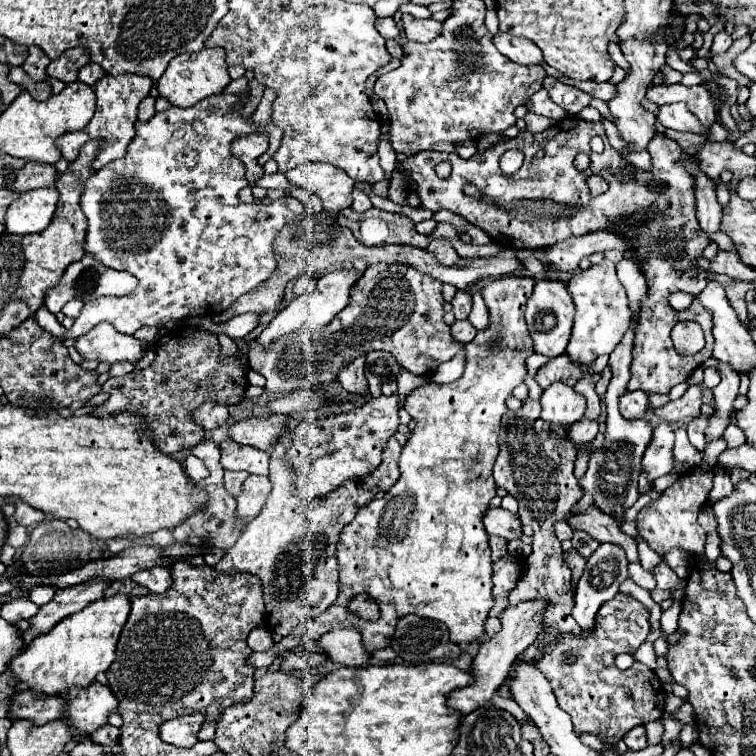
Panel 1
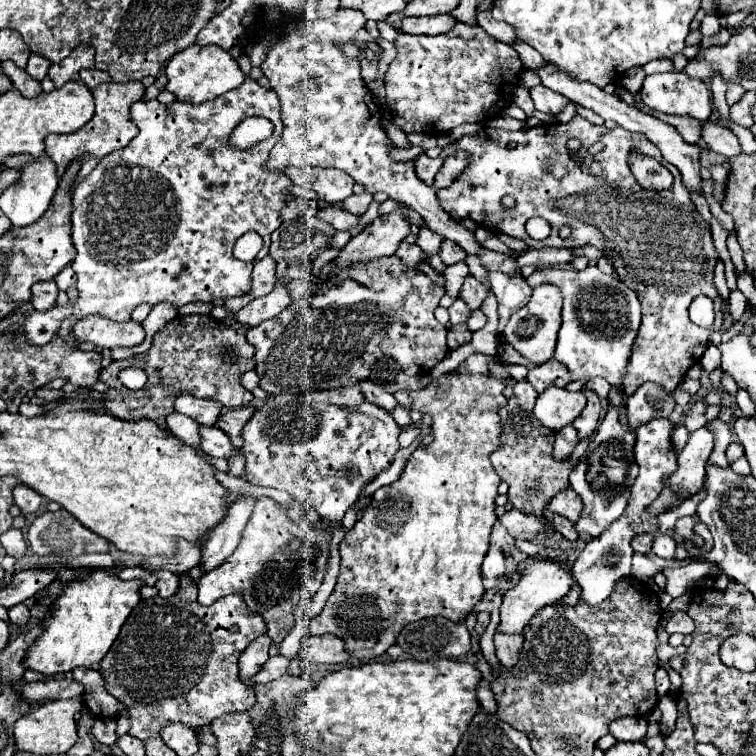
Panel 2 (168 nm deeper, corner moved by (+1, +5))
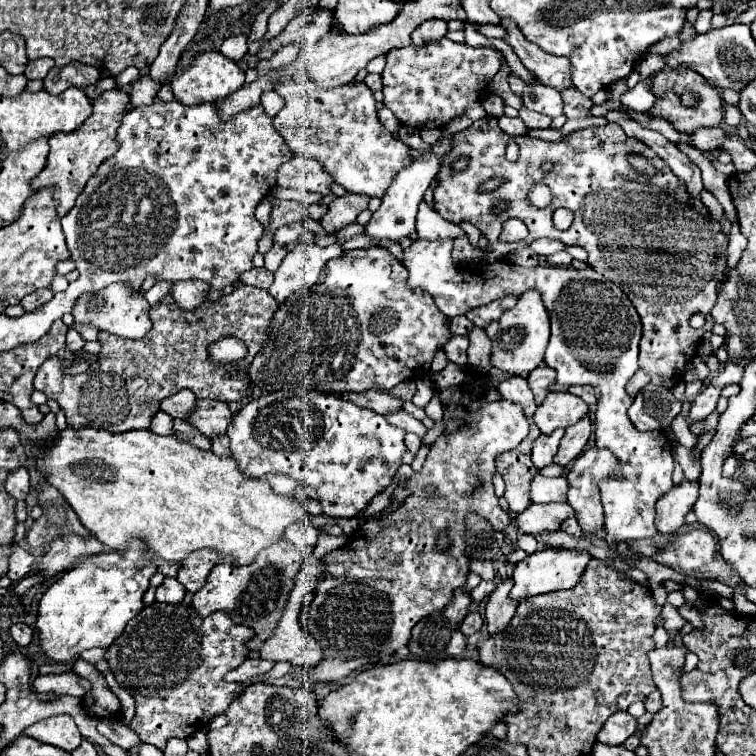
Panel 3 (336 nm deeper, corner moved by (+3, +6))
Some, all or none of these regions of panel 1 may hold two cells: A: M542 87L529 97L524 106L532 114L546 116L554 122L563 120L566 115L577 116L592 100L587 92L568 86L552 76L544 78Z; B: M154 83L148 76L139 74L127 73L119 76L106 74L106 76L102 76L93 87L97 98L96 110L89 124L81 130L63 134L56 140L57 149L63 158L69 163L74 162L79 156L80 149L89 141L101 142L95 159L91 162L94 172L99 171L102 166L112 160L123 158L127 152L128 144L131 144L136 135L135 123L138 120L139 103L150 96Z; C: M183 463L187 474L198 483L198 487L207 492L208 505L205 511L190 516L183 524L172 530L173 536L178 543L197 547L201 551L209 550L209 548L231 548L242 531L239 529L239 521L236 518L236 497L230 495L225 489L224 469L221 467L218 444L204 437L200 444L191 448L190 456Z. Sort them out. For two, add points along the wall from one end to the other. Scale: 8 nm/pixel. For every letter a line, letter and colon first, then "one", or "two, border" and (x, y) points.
A: two, border (543, 87), (554, 101), (566, 114)
B: one
C: two, border (191, 454), (198, 457), (208, 469), (208, 474), (197, 482)

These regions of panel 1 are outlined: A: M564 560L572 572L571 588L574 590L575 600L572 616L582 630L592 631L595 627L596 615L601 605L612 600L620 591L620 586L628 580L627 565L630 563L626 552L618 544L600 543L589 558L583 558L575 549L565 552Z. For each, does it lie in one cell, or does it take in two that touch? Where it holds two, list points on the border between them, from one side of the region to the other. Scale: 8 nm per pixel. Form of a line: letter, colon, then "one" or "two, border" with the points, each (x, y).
A: two, border (586, 559), (580, 574), (573, 588)

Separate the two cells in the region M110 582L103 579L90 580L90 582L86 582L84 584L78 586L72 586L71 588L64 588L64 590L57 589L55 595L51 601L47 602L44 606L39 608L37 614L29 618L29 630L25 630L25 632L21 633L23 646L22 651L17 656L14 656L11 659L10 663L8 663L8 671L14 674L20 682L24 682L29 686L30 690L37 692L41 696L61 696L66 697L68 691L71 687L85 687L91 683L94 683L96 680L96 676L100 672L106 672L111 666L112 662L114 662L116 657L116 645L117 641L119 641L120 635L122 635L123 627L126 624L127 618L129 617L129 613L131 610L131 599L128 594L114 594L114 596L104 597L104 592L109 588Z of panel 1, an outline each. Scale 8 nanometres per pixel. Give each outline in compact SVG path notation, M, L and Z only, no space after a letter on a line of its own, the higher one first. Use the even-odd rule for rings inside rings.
M103 579L90 580L78 586L57 589L51 601L39 608L37 614L29 618L29 630L21 633L23 646L28 648L32 640L46 634L63 618L80 612L94 600L104 597L104 592L109 588L110 582Z
M114 594L94 600L80 612L71 614L58 622L51 631L32 640L28 648L22 649L20 654L14 656L8 663L8 671L14 674L20 682L29 686L30 690L41 696L66 697L71 687L85 687L94 683L100 672L106 672L116 657L116 645L122 635L123 627L131 610L131 599L128 594Z

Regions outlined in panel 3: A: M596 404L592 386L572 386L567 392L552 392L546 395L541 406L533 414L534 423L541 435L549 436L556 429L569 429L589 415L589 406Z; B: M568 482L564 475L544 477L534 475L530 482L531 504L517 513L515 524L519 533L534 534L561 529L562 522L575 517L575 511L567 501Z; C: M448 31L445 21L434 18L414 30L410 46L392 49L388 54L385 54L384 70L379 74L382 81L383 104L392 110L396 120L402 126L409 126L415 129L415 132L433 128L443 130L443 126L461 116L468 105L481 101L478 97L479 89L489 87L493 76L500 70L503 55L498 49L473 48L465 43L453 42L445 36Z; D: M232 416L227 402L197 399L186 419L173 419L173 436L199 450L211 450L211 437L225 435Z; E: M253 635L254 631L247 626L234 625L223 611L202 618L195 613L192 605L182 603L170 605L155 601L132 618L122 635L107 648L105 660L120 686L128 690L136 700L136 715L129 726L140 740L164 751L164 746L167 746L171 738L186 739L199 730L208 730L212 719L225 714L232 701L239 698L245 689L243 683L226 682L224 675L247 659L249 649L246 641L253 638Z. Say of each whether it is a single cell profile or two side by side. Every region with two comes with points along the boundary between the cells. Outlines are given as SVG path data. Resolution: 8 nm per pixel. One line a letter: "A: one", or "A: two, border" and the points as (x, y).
A: two, border (567, 392), (569, 391), (577, 395), (588, 407)
B: two, border (566, 501), (548, 502), (531, 503)
C: two, border (444, 37), (428, 41), (423, 45), (411, 43)
D: two, border (185, 420), (197, 430), (209, 439)
E: one

